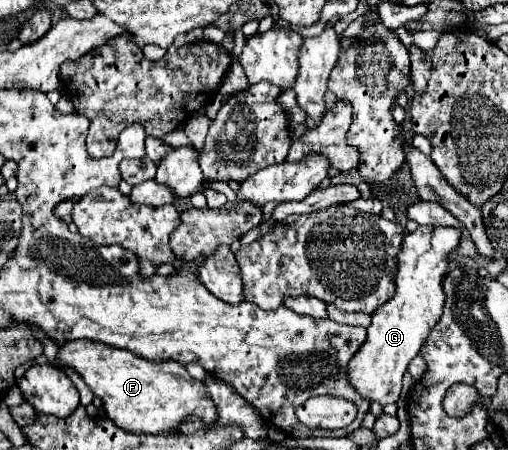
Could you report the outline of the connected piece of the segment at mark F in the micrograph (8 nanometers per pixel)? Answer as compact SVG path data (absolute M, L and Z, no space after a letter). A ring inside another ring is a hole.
M88 339L72 341L72 347L60 347L56 361L62 367L74 369L92 389L92 393L102 399L108 417L130 433L172 433L178 429L180 421L186 415L198 415L204 425L212 425L216 419L216 409L212 401L208 401L204 385L200 381L194 381L188 375L186 367L176 361L156 363L144 357L136 357L134 353Z

